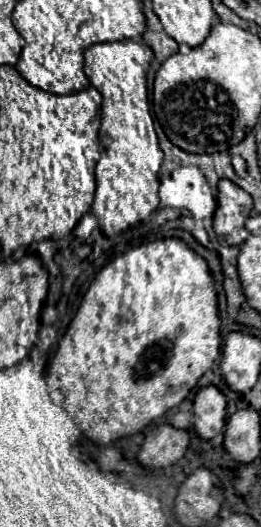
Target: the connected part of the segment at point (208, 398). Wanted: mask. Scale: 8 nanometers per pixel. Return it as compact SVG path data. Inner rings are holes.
M205 386L193 400L195 430L203 440L215 438L225 426L225 396L215 386Z

